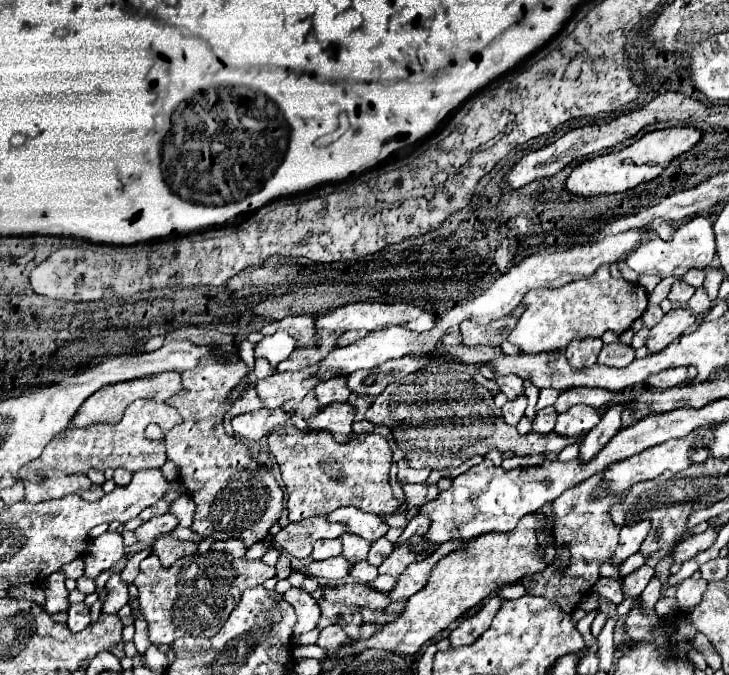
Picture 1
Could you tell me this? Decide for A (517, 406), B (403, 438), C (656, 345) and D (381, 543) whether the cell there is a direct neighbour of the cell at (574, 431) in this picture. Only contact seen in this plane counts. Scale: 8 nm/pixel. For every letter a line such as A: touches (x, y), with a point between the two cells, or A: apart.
A: apart
B: touches (564, 436)
C: apart
D: apart

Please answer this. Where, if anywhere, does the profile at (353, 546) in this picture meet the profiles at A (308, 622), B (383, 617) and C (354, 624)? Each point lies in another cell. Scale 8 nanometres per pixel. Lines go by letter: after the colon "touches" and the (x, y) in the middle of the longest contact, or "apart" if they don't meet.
A: apart
B: apart
C: apart

